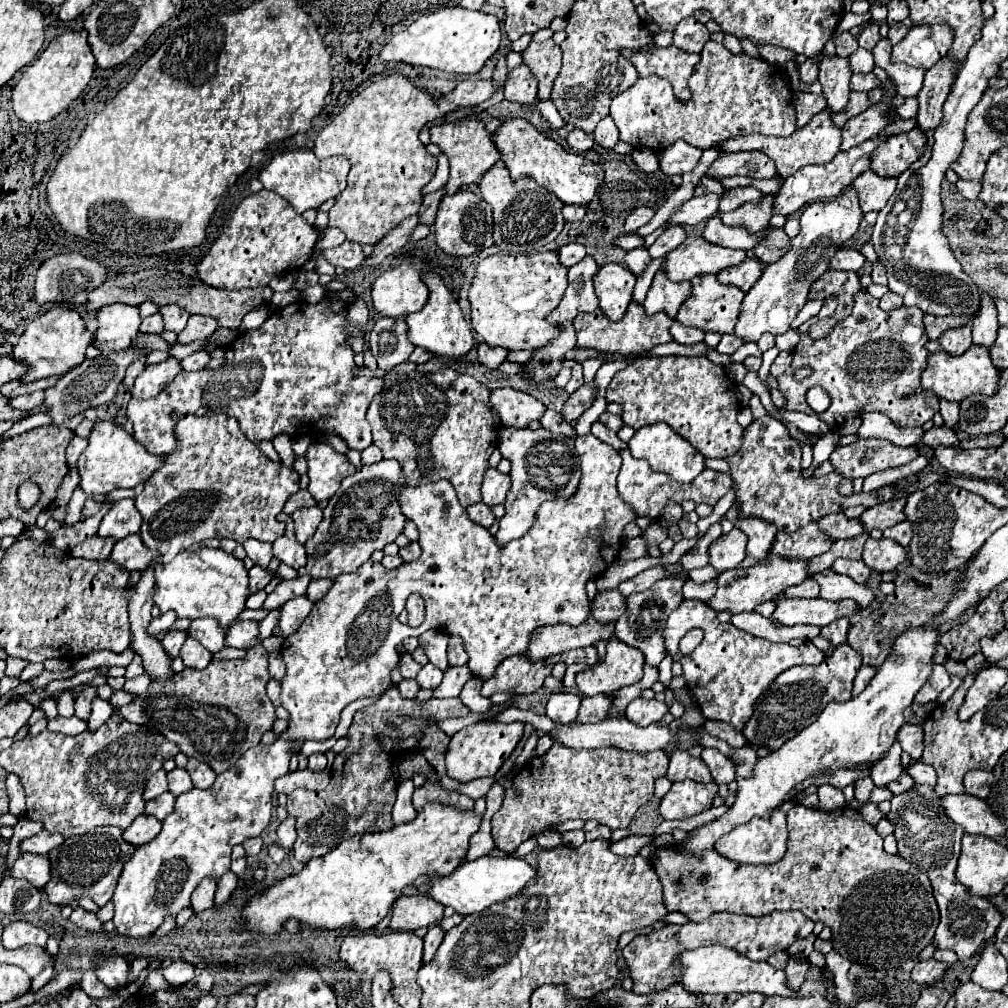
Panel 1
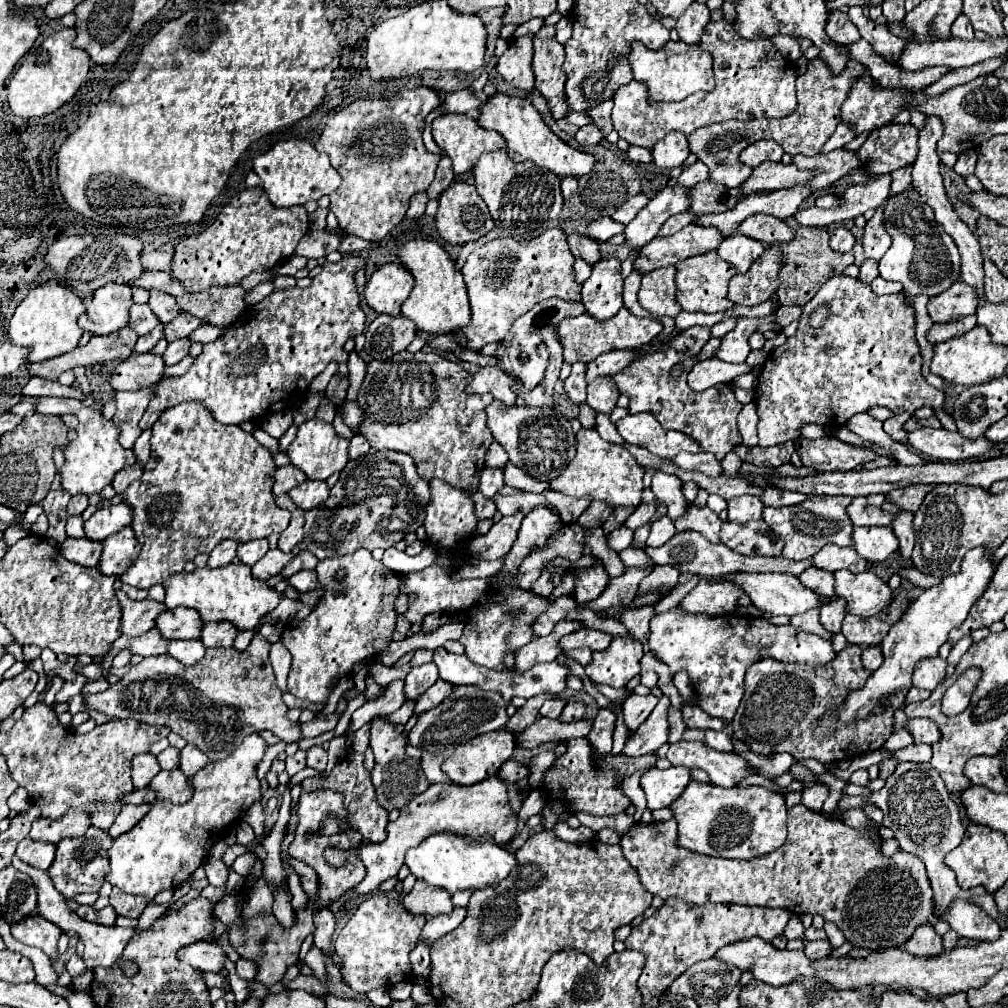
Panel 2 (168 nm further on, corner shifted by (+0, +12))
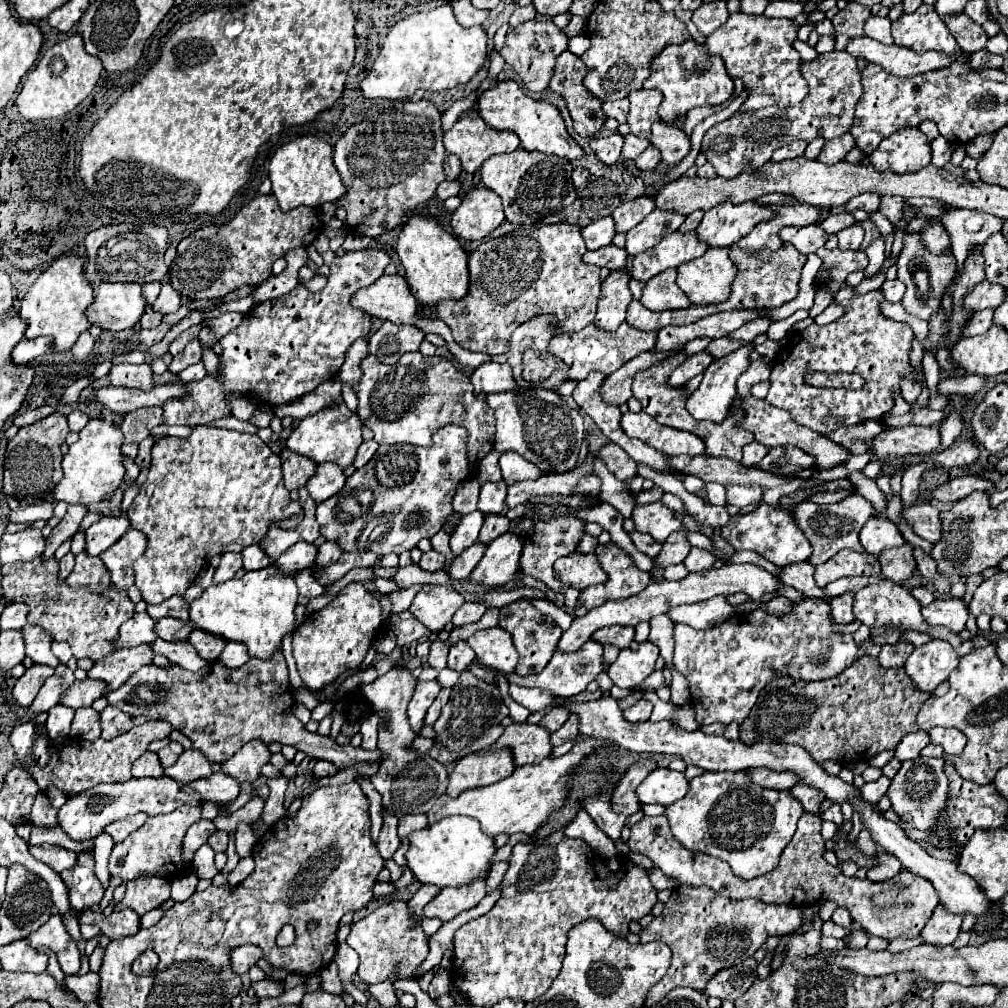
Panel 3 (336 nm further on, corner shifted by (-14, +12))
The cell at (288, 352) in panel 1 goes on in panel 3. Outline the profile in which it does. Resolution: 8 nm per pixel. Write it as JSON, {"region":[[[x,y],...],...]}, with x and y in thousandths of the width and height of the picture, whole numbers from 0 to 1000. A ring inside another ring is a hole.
{"region":[[[360,247],[360,249],[344,249],[338,255],[332,255],[328,261],[328,269],[324,275],[324,285],[316,291],[309,291],[305,285],[295,283],[289,291],[283,295],[277,295],[273,299],[259,301],[251,305],[247,311],[243,311],[239,322],[225,330],[223,334],[217,336],[221,350],[217,352],[217,366],[213,372],[205,372],[199,378],[188,378],[184,380],[184,392],[182,394],[170,394],[162,402],[162,420],[164,422],[209,422],[215,416],[229,414],[229,392],[239,392],[245,394],[253,400],[265,400],[269,404],[281,402],[281,400],[291,400],[299,396],[303,390],[309,390],[318,382],[320,378],[330,376],[340,358],[342,350],[348,344],[348,340],[360,332],[366,332],[368,328],[368,314],[360,309],[348,303],[350,291],[356,287],[372,281],[378,273],[380,267],[386,263],[388,255],[382,249],[376,247]]]}

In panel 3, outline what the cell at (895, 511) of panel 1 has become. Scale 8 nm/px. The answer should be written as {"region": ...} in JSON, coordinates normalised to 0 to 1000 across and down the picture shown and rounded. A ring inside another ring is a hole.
{"region":[[[955,471],[955,473],[947,473],[932,483],[928,483],[924,487],[924,495],[932,497],[932,499],[945,499],[953,493],[959,493],[965,487],[981,487],[985,483],[983,477],[973,475],[969,471]]]}

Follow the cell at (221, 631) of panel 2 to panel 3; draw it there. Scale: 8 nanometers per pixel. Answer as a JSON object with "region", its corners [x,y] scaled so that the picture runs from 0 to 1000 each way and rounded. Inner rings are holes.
{"region":[[[191,624],[188,636],[193,640],[193,644],[197,644],[197,650],[205,656],[215,656],[219,646],[225,640],[225,634],[211,630],[211,628],[205,628],[201,624]]]}

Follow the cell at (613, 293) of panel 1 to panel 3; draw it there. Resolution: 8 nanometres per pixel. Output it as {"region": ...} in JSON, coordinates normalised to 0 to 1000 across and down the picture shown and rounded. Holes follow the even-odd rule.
{"region":[[[620,267],[606,269],[604,275],[596,281],[590,322],[602,328],[610,328],[620,318],[620,311],[626,299],[628,291],[624,287],[624,271]]]}

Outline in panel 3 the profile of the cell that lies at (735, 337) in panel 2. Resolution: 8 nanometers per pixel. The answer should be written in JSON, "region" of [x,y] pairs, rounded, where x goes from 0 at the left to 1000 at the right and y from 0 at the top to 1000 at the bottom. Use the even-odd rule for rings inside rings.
{"region":[[[741,340],[741,342],[737,342],[737,344],[729,346],[729,348],[725,348],[723,352],[711,356],[709,360],[705,360],[705,362],[701,364],[699,374],[697,374],[693,386],[691,386],[691,388],[684,394],[684,398],[682,398],[682,406],[684,406],[684,410],[686,410],[689,416],[705,416],[705,418],[709,418],[709,420],[717,418],[717,414],[721,412],[725,400],[727,400],[729,394],[731,394],[729,380],[731,380],[733,372],[739,370],[741,364],[743,364],[743,360],[745,360],[743,352],[745,352],[747,344],[749,344],[747,340]]]}

